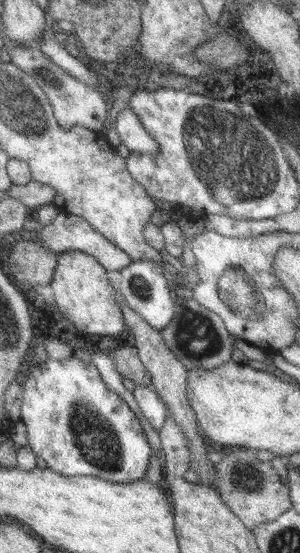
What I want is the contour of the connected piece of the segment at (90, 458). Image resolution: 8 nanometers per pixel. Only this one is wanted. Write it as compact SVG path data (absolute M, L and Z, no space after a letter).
M74 356L60 361L48 358L44 364L42 363L40 366L36 366L32 372L28 373L26 380L22 382L21 386L24 388L24 391L22 391L20 413L22 415L21 421L26 424L28 446L30 446L30 450L32 450L38 458L42 458L42 460L46 462L46 466L50 468L50 470L64 476L95 476L96 478L110 481L111 483L130 483L146 476L152 448L142 430L140 421L136 418L136 414L130 410L130 406L117 393L110 391L108 387L106 387L94 363L86 363L82 360L78 360L78 358L74 358Z

